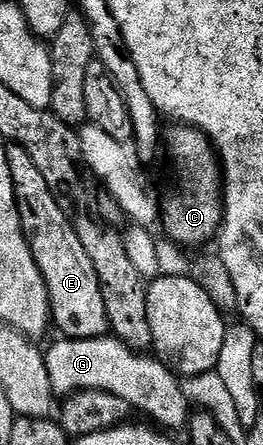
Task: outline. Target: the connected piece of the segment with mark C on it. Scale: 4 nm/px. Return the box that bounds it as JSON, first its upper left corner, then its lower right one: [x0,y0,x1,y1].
[161,122,223,246]

